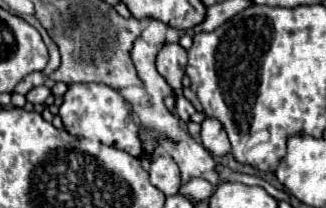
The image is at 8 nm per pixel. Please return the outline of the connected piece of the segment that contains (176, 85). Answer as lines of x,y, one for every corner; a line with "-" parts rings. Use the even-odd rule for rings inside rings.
165,43
157,55
155,65
159,75
175,89
175,93
181,93
181,79
187,65
187,51
179,43

